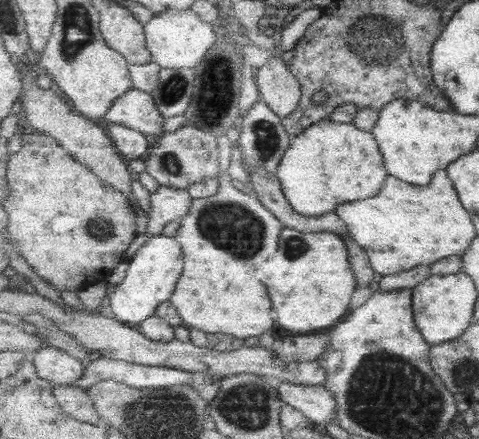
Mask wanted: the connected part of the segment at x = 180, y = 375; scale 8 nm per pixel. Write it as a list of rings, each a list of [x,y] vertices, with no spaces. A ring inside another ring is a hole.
[[[100,356],[86,366],[84,378],[75,382],[86,389],[100,380],[117,380],[134,388],[168,388],[195,383],[194,372],[163,366],[146,366]]]

